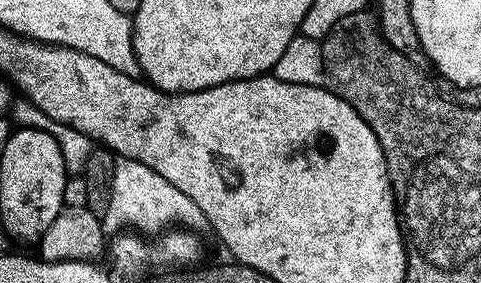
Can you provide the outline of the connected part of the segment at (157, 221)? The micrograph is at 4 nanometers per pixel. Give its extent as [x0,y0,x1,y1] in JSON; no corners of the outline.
[103,158,206,234]

